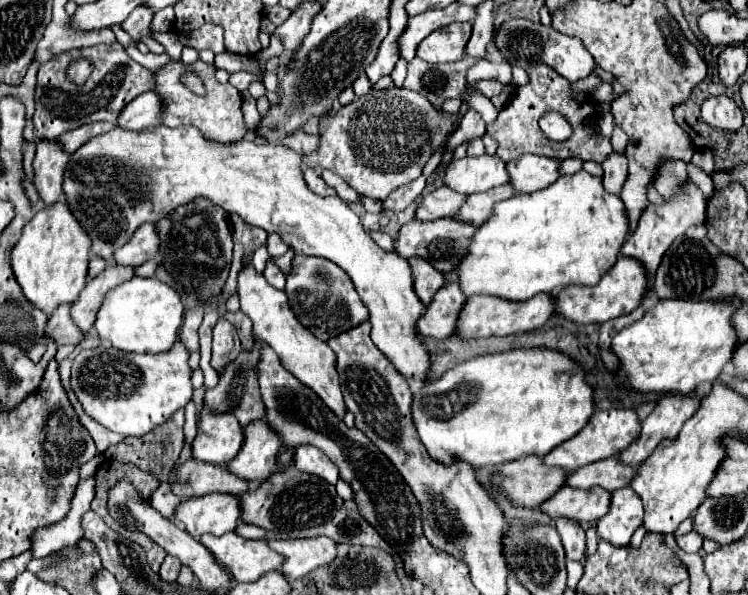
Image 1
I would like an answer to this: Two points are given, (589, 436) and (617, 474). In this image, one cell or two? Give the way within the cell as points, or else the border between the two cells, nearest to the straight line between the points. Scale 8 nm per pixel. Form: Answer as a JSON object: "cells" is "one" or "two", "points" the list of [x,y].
{"cells":"two","points":[[567,474],[572,473],[573,470],[579,469],[581,466],[591,465],[596,461],[601,461],[604,459],[609,459],[617,456]]}

